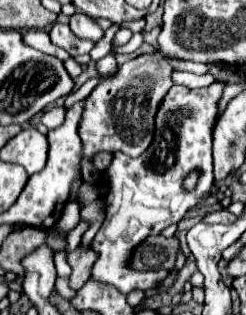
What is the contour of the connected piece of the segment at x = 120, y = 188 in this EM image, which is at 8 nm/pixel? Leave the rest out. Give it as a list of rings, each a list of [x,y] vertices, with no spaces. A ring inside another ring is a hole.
[[[215,82],[209,88],[189,90],[185,86],[173,86],[159,108],[155,118],[155,138],[151,146],[139,158],[127,158],[121,152],[113,154],[109,170],[103,180],[111,186],[105,196],[107,204],[123,204],[123,212],[109,214],[105,224],[97,232],[91,248],[99,254],[93,266],[93,280],[115,286],[119,292],[129,294],[131,290],[159,288],[159,284],[169,276],[167,270],[147,270],[137,272],[129,268],[131,252],[151,234],[161,234],[169,224],[177,224],[189,208],[203,202],[213,186],[213,158],[211,158],[211,132],[217,118],[219,98],[225,84]],[[189,172],[199,172],[197,186],[193,190],[183,188],[183,180]]]

